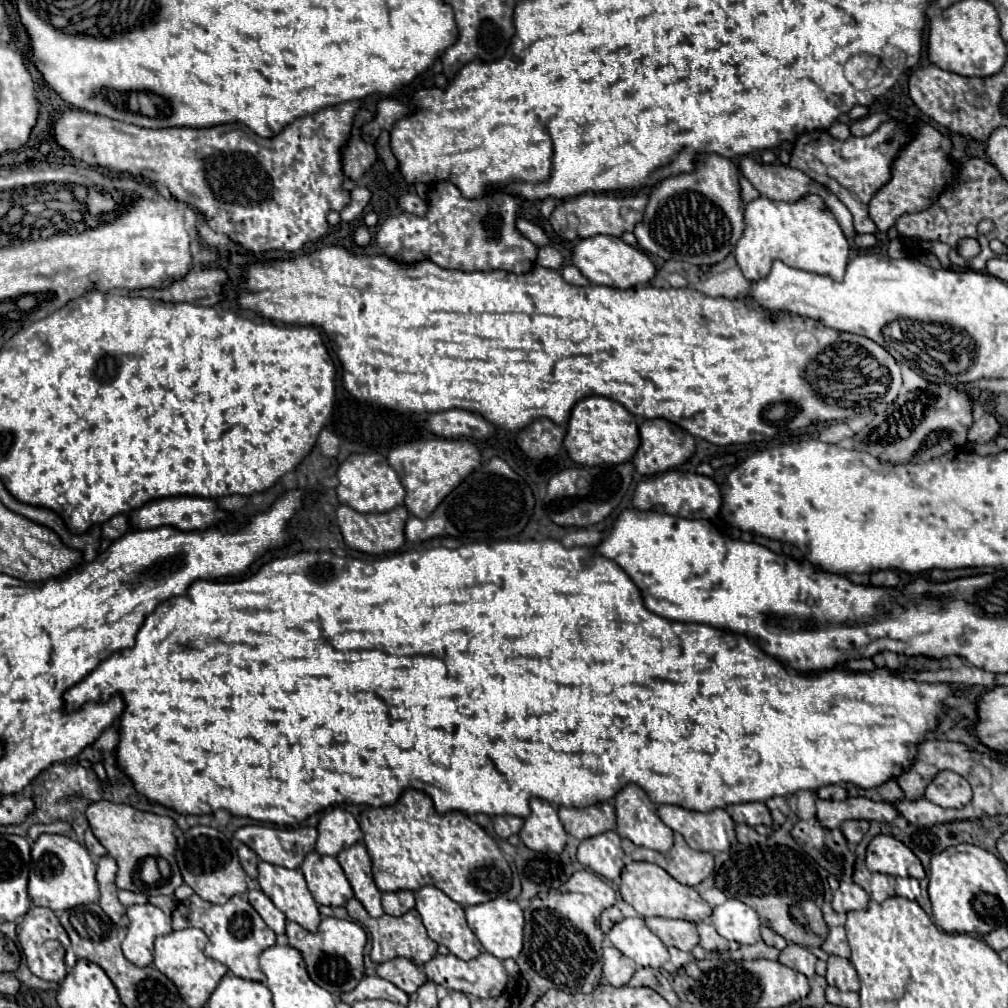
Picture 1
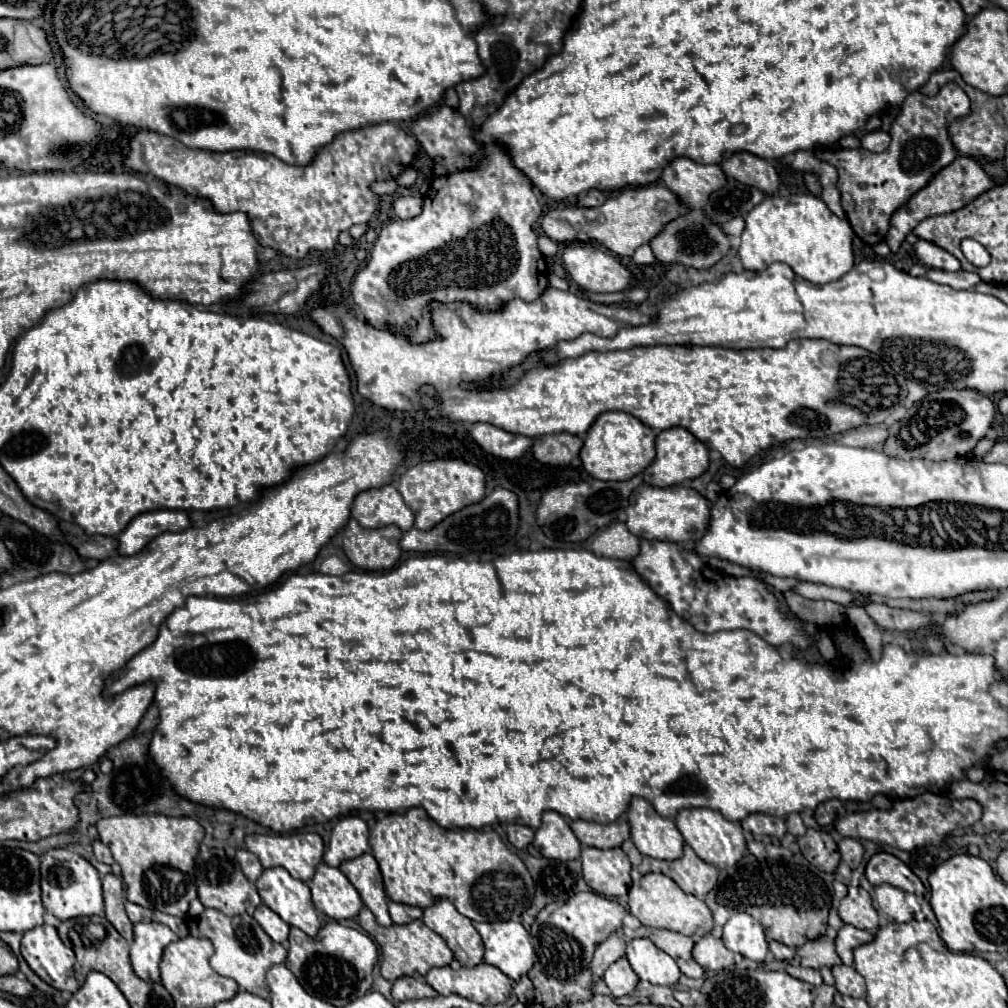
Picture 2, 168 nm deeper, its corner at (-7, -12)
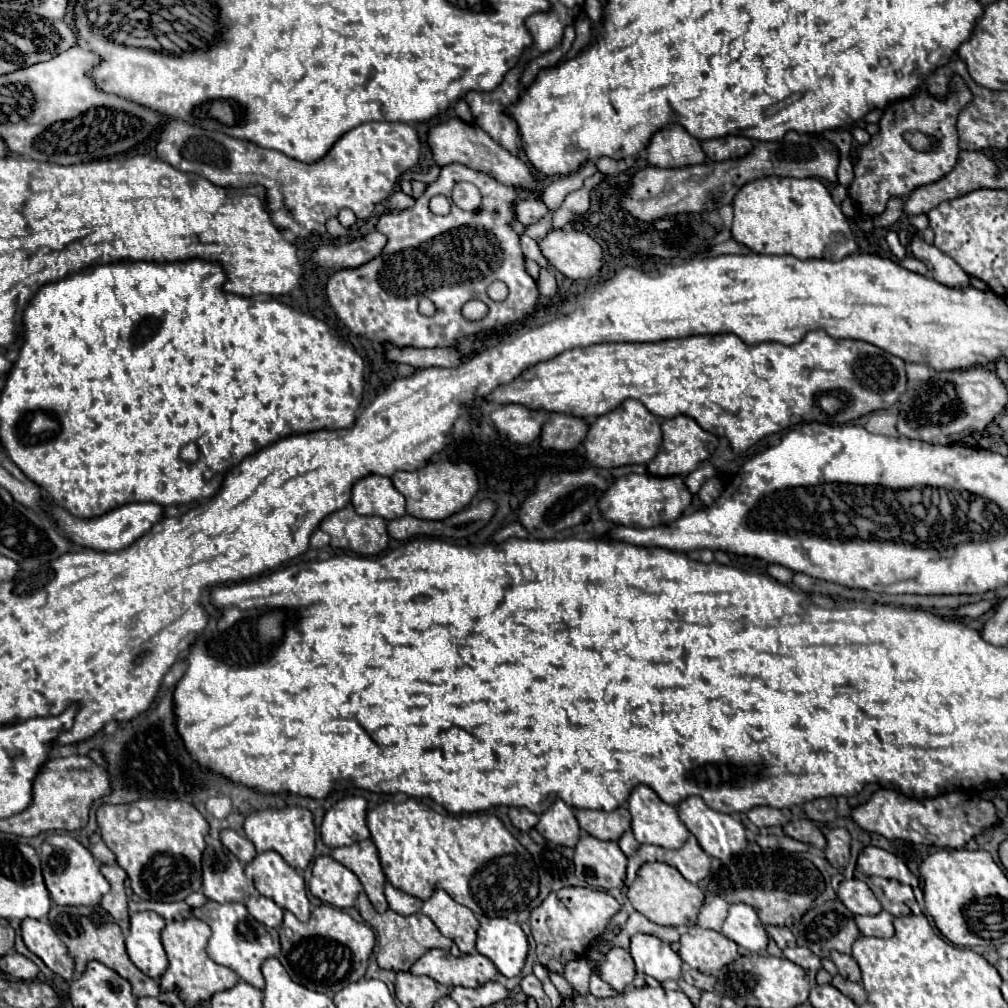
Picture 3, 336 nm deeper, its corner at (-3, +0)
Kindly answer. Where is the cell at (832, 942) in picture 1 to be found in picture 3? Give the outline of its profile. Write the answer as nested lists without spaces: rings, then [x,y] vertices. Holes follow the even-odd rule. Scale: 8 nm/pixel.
[[[882,910],[876,916],[856,916],[856,924],[864,936],[878,936],[878,938],[890,938],[894,934],[894,916],[886,910]]]

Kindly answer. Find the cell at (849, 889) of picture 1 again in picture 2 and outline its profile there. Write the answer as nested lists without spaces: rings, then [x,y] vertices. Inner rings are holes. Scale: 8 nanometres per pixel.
[[[848,888],[848,894],[840,902],[838,913],[844,924],[852,924],[862,930],[878,928],[878,914],[872,906],[870,894],[864,888]]]

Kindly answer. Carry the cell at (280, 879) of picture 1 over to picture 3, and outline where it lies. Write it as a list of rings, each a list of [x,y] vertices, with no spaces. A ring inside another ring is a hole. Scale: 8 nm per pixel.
[[[262,852],[245,867],[245,874],[262,896],[272,898],[280,908],[290,910],[298,920],[310,918],[304,878],[284,862],[278,852]]]

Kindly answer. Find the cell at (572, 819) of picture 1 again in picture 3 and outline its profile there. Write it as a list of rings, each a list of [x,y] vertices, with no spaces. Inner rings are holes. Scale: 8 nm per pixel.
[[[616,808],[612,812],[604,810],[576,810],[580,828],[598,840],[618,840],[626,830],[630,830],[630,812]]]

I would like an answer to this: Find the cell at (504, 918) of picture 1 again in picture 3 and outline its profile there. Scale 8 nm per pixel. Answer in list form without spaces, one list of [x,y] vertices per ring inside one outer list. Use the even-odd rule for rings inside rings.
[[[480,918],[476,950],[494,962],[496,970],[506,976],[518,976],[528,954],[526,934],[518,924],[506,918]]]

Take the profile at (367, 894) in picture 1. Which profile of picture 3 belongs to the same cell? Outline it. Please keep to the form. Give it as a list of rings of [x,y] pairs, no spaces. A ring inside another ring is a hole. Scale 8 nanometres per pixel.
[[[362,840],[346,848],[332,848],[332,858],[344,864],[348,870],[352,870],[358,876],[358,880],[364,886],[364,892],[368,894],[372,906],[378,912],[384,912],[388,908],[386,896],[384,896],[386,876],[382,872],[378,850],[372,840]]]

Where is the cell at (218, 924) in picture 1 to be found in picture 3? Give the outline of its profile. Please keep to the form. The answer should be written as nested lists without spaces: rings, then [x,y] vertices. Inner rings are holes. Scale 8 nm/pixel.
[[[208,900],[202,908],[194,910],[194,916],[204,920],[212,928],[212,936],[208,940],[208,956],[216,964],[232,968],[250,986],[264,990],[264,978],[262,978],[260,966],[266,958],[278,956],[278,952],[280,952],[280,940],[278,940],[276,930],[264,926],[254,916],[250,916],[242,902],[218,904],[218,902]]]

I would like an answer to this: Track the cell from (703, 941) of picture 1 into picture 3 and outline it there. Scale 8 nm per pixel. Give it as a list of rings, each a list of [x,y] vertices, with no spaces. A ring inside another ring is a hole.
[[[692,924],[682,930],[678,954],[690,968],[710,974],[736,960],[736,944],[720,932],[704,930],[698,924]]]

